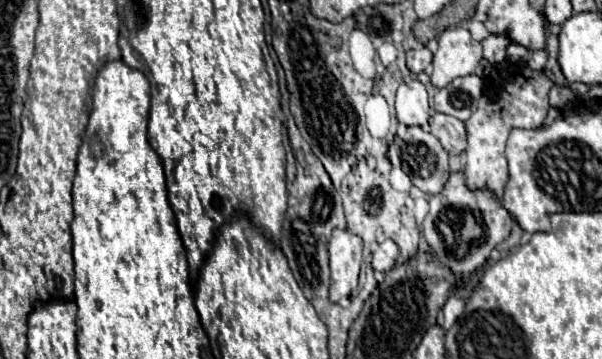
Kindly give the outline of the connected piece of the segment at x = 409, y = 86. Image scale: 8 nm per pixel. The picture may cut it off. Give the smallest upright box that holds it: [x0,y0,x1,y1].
[397,77,429,125]

